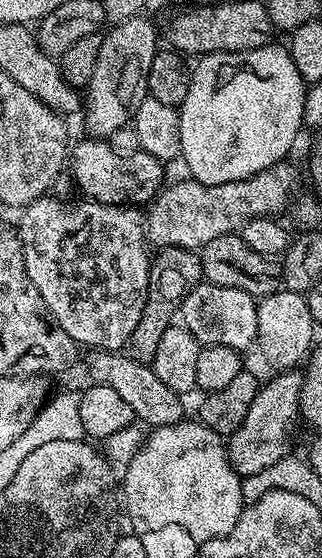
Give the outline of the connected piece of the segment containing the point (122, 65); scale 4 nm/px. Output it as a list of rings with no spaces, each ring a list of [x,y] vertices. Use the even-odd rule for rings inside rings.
[[[148,16],[126,20],[121,26],[112,26],[104,34],[102,52],[98,52],[98,65],[86,88],[86,109],[82,114],[91,137],[97,140],[111,139],[111,134],[118,133],[123,126],[131,123],[138,104],[148,93],[150,64],[157,49],[156,26]]]

